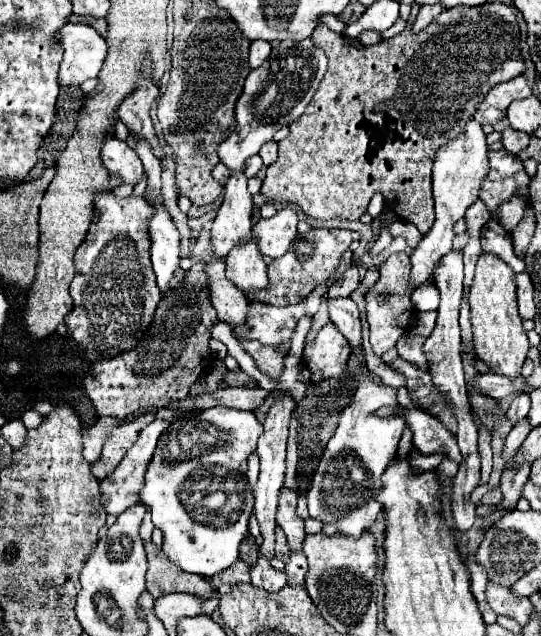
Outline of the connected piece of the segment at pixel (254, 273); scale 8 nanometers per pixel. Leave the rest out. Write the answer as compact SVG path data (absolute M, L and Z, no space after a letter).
M254 239L230 251L230 255L226 257L226 277L246 295L268 287L266 263Z

